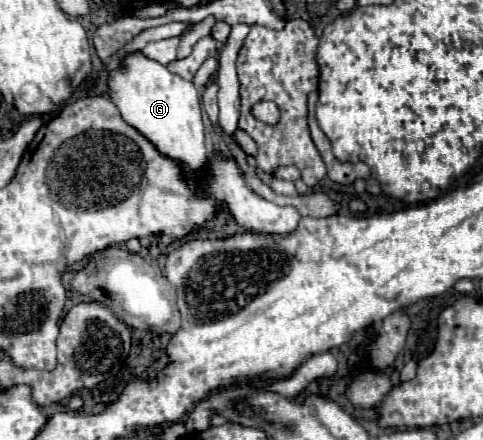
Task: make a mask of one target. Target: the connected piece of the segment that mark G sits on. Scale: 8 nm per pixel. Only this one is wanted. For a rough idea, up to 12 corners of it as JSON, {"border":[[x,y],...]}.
{"border":[[136,51],[108,71],[122,119],[186,173],[206,167],[192,81]]}

